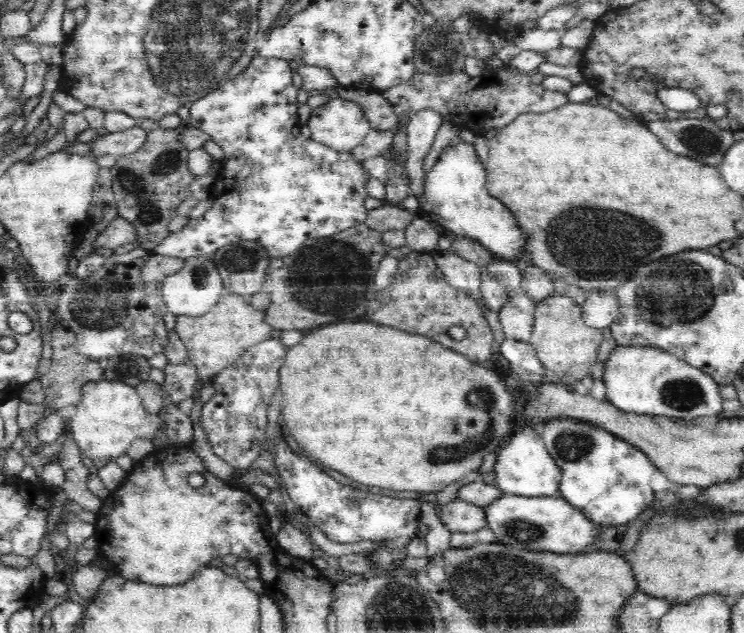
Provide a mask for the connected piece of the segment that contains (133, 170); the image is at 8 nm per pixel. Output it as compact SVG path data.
M181 124L177 128L164 130L160 127L148 132L148 138L137 152L122 155L110 168L112 190L120 217L135 228L136 242L143 249L153 250L171 232L168 224L180 204L190 197L188 185L196 177L188 171L190 151L180 143L180 133L186 130Z

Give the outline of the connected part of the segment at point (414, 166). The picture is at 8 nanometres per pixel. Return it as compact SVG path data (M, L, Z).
M420 110L406 124L408 138L408 173L409 186L412 196L420 199L424 194L426 173L423 170L423 161L435 141L436 133L443 123L441 114L433 110Z

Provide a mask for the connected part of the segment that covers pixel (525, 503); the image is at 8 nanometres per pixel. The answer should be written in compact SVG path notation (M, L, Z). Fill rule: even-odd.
M503 494L486 507L488 528L496 535L496 542L534 552L578 554L585 552L598 540L600 528L582 511L560 497L529 497Z

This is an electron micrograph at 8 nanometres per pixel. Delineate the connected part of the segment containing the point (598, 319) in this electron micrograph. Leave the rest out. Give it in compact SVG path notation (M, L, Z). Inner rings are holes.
M589 291L581 308L583 321L592 328L609 327L618 318L619 304L614 291Z

